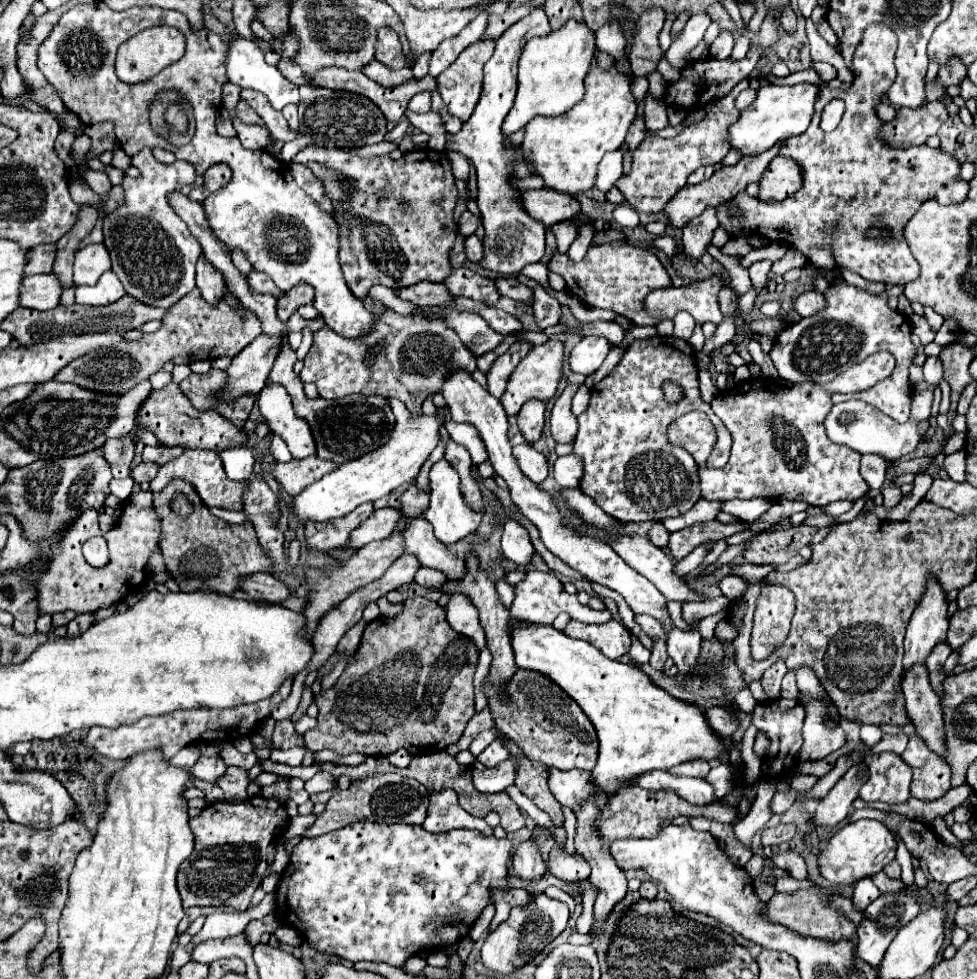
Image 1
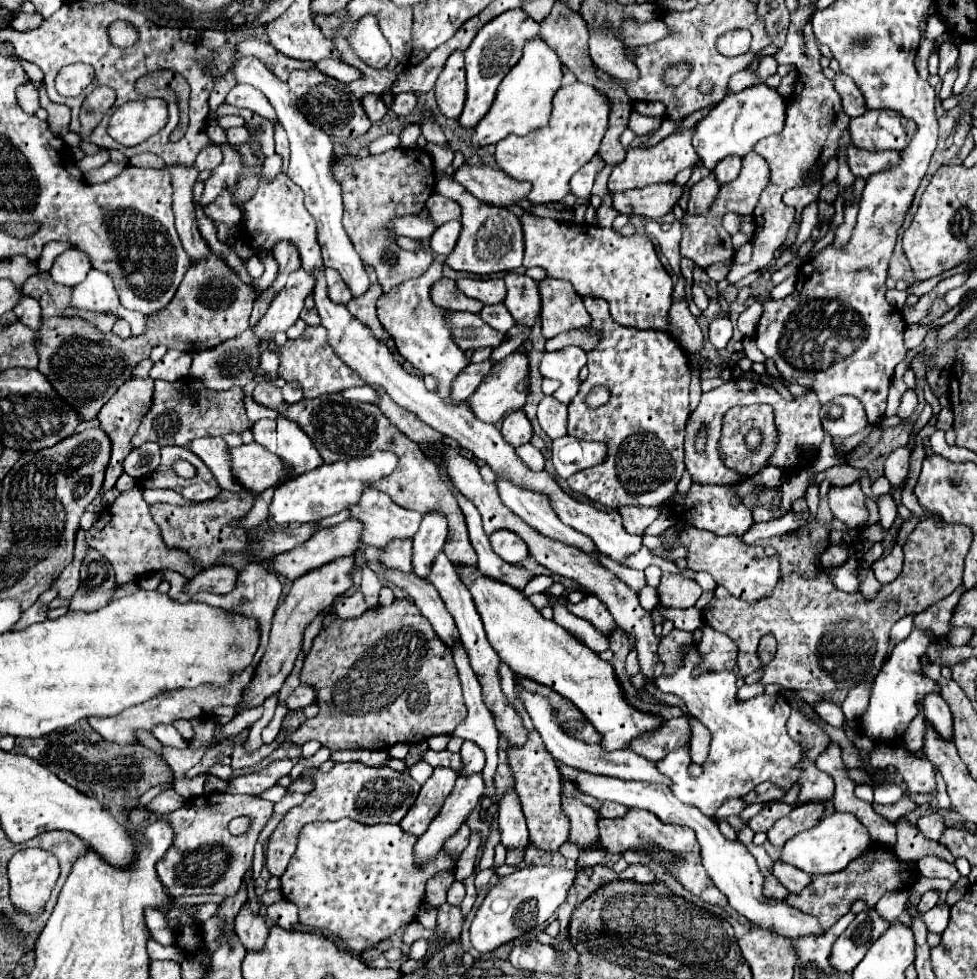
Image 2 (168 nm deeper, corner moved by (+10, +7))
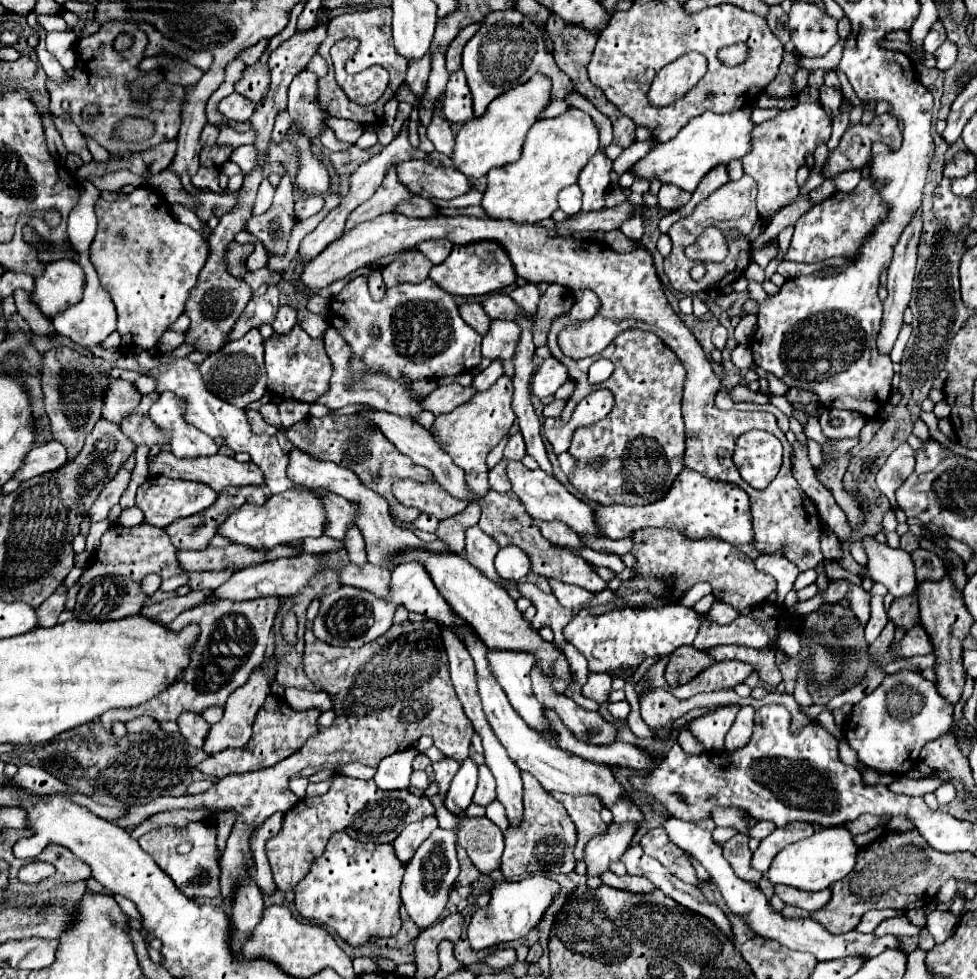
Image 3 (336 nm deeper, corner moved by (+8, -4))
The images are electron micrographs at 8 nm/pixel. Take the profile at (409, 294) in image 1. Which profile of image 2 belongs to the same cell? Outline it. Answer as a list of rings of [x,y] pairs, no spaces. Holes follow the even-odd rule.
[[[448,277],[438,279],[432,289],[430,289],[430,297],[434,301],[434,305],[444,307],[444,309],[454,309],[454,311],[472,311],[472,313],[480,313],[480,309],[484,307],[482,301],[470,299],[464,293],[460,293],[456,289],[456,283]]]

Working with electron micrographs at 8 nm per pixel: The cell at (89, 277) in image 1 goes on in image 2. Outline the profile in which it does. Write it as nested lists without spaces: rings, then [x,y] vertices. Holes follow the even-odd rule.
[[[72,247],[56,257],[56,261],[50,269],[50,275],[54,277],[56,283],[72,287],[72,285],[78,285],[80,281],[84,281],[90,269],[92,269],[90,257],[86,253],[82,253],[80,249]]]

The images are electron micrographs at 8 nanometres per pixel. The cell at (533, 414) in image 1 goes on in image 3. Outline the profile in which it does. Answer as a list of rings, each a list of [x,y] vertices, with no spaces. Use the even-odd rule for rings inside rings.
[[[516,432],[514,436],[510,436],[510,440],[504,448],[504,458],[522,460],[524,456],[526,456],[526,444],[524,444],[524,438],[520,436],[520,432]]]

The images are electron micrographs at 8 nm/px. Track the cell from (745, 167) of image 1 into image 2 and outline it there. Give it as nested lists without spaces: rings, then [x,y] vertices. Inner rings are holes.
[[[678,183],[648,185],[646,189],[632,189],[626,193],[614,193],[614,207],[624,215],[642,215],[650,219],[660,219],[672,213],[674,205],[686,193],[686,187]]]

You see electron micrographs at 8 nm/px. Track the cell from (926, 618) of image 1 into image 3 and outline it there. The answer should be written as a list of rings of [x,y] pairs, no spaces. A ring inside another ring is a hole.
[[[896,672],[886,676],[872,694],[854,706],[844,726],[844,738],[856,750],[860,764],[878,774],[902,776],[916,766],[924,744],[948,732],[952,712],[952,706],[936,692],[934,682],[918,672]]]

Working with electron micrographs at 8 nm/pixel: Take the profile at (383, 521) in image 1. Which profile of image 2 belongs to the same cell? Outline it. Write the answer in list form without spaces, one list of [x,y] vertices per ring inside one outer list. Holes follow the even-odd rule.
[[[348,517],[346,521],[338,523],[336,527],[328,527],[328,529],[320,529],[314,533],[314,537],[310,537],[310,541],[306,541],[306,545],[300,545],[298,549],[292,549],[290,553],[282,553],[274,557],[274,571],[282,573],[286,579],[298,579],[300,575],[308,573],[314,567],[322,567],[330,561],[334,561],[334,557],[344,557],[344,555],[354,555],[356,549],[362,543],[362,531],[364,525],[360,519],[354,521],[354,517]]]

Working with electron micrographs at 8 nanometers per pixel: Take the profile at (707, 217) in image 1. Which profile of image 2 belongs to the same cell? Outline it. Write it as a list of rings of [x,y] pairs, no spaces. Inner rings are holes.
[[[710,173],[706,179],[702,179],[696,185],[692,185],[686,213],[690,213],[690,215],[704,215],[706,211],[710,211],[718,191],[720,191],[720,185],[716,183],[714,173]]]

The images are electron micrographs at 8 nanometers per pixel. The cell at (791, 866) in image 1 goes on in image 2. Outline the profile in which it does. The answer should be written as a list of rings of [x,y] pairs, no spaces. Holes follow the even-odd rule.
[[[780,859],[774,861],[774,877],[790,891],[790,893],[798,893],[800,889],[804,889],[808,883],[810,883],[810,875],[808,873],[802,873],[802,869],[790,865],[790,863],[784,863]]]

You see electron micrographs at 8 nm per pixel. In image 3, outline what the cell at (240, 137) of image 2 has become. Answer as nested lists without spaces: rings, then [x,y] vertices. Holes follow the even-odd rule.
[[[254,145],[240,146],[230,156],[232,162],[238,164],[241,173],[246,174],[257,166],[258,152]]]

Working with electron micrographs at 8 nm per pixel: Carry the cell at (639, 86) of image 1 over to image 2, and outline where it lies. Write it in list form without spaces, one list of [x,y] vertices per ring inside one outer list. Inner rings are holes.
[[[636,109],[632,111],[630,115],[628,127],[636,133],[636,135],[646,135],[650,131],[656,131],[660,127],[660,119],[654,119],[654,117],[648,117],[648,115],[640,115]]]

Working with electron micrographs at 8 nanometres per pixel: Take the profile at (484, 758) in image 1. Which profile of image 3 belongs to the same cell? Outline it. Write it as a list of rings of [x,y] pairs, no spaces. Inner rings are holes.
[[[468,758],[462,762],[444,798],[444,806],[450,814],[460,814],[468,808],[468,804],[472,802],[472,794],[476,790],[476,780],[478,780],[478,766],[472,758]]]

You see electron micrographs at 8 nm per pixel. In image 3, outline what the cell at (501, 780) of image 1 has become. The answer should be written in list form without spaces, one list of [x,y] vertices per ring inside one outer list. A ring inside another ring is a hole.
[[[436,828],[416,850],[414,858],[406,864],[406,874],[404,874],[402,888],[400,888],[402,904],[408,916],[416,922],[416,926],[428,928],[434,922],[438,922],[440,914],[444,912],[448,904],[448,894],[458,878],[458,872],[460,868],[456,860],[456,836],[452,836],[452,832],[448,830]],[[410,906],[412,906],[412,914],[410,914]]]

